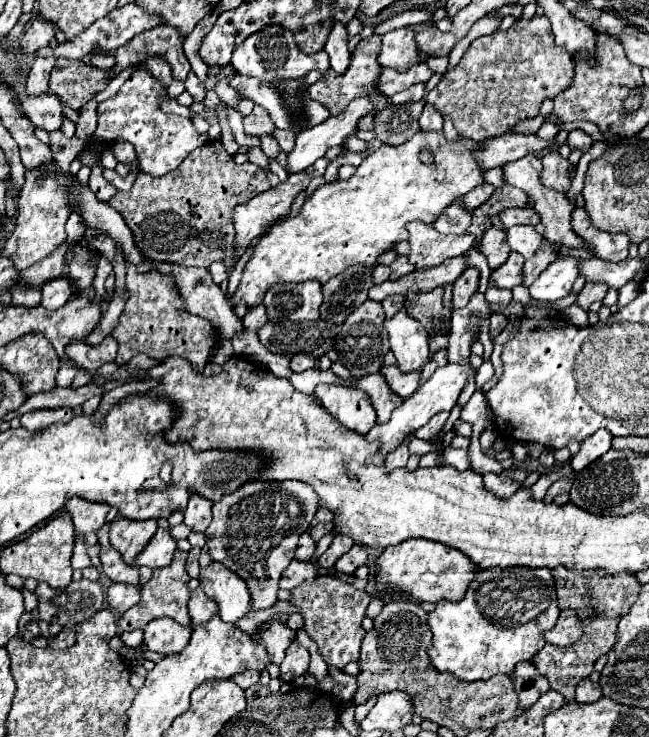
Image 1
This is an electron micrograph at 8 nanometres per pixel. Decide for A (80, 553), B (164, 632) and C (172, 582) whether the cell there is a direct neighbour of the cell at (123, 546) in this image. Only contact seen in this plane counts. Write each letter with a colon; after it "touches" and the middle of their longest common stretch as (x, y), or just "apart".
A: apart
B: apart
C: apart

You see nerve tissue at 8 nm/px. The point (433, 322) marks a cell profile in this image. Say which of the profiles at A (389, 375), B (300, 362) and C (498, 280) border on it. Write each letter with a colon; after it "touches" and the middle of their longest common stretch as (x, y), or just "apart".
A: apart
B: apart
C: apart

